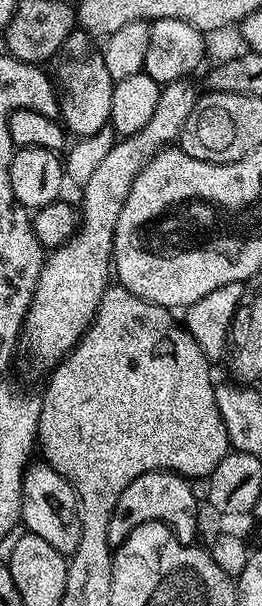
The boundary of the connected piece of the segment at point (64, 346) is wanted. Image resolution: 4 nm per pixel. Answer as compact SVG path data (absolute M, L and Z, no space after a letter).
M185 78L163 85L158 110L154 110L150 122L146 122L138 134L117 139L106 158L95 167L90 180L82 185L84 212L82 208L76 234L62 247L51 249L45 259L32 304L28 307L20 331L19 351L24 351L26 359L35 361L36 367L45 370L55 368L91 326L102 302L102 294L110 287L112 231L118 226L122 206L126 206L126 194L130 194L130 186L137 174L156 157L160 149L179 141L180 131L186 126L186 118L190 118L198 99L198 91L192 82Z

